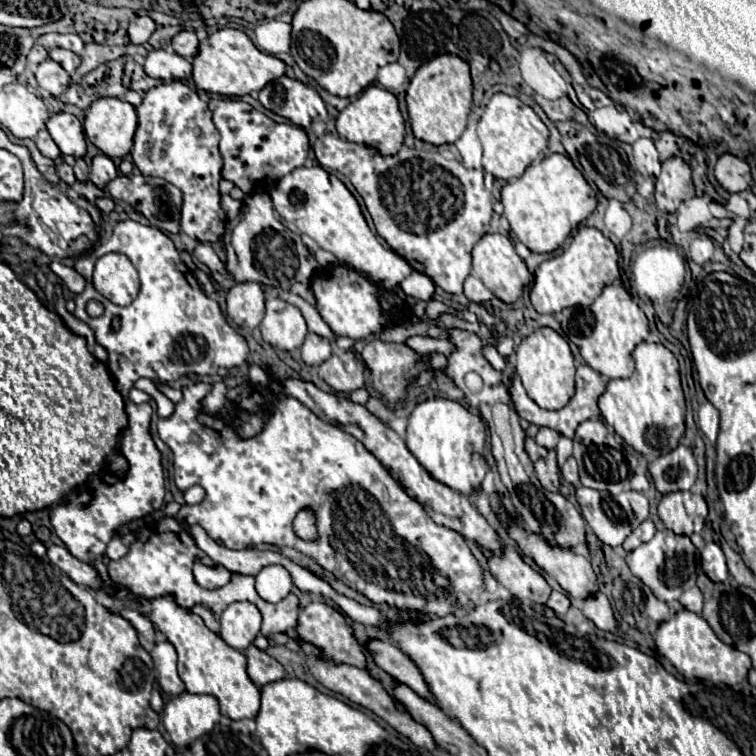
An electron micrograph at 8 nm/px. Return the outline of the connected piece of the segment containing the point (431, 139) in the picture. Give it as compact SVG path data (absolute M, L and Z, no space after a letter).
M444 53L420 65L406 89L406 105L414 137L432 145L454 143L466 129L468 111L473 103L472 91L470 69L464 59Z

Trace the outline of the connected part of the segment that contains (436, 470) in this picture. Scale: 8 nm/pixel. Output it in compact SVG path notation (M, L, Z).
M434 397L420 401L410 413L406 429L408 449L412 449L412 455L436 481L448 485L454 491L470 495L480 487L486 473L486 461L484 457L480 457L478 451L484 449L484 441L484 421L478 415L470 413L466 407L462 407L458 401Z

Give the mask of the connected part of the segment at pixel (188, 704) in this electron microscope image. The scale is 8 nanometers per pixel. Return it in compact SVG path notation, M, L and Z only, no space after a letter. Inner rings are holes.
M180 693L164 705L164 727L174 745L186 747L200 735L212 731L220 721L220 705L212 695Z

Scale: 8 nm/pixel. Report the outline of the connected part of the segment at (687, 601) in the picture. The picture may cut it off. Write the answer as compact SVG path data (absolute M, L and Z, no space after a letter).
M692 587L692 589L688 589L688 591L684 591L684 593L682 593L680 603L682 603L682 605L684 605L684 609L688 609L688 611L702 613L704 597L702 597L702 593L700 593L700 589L698 589L698 587Z

